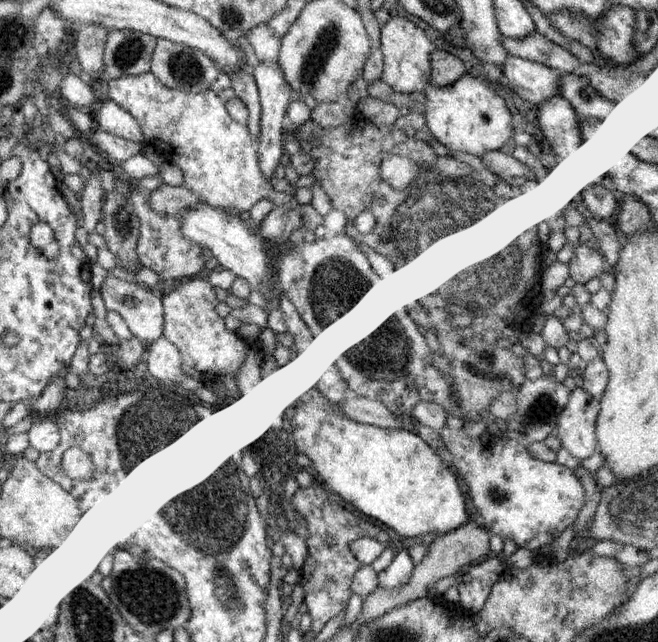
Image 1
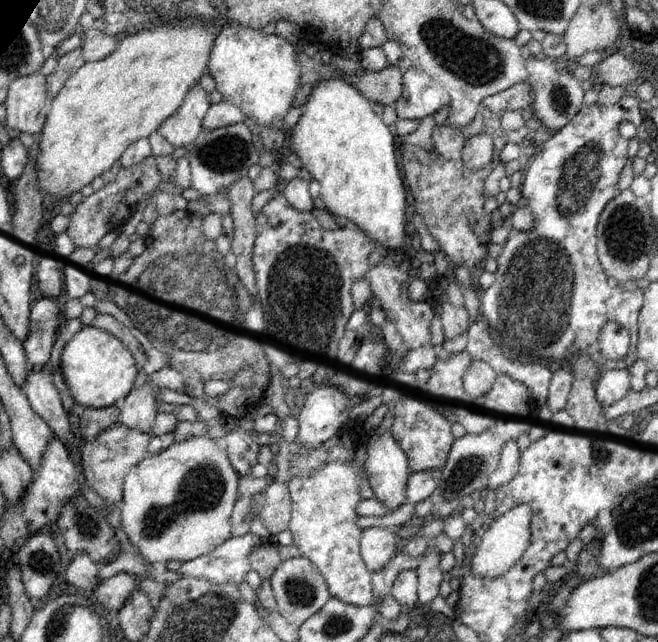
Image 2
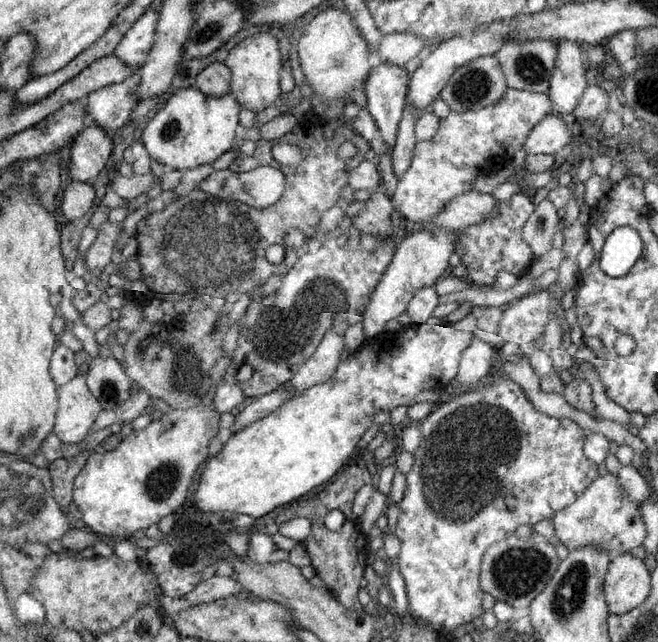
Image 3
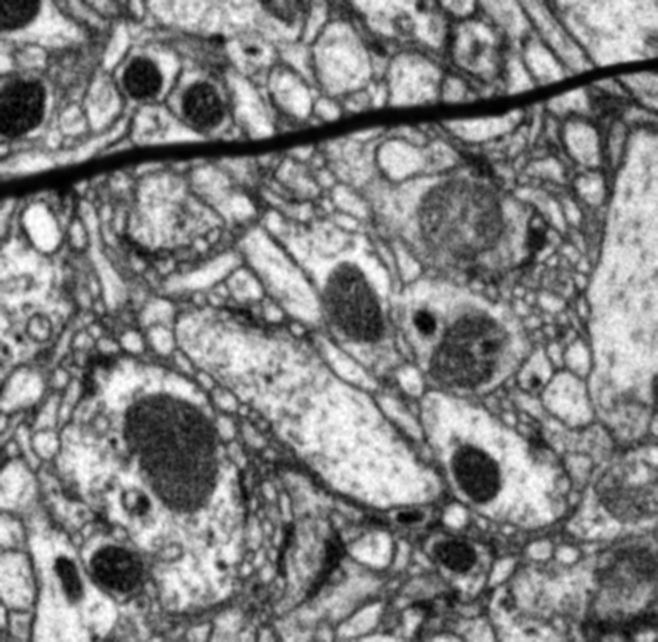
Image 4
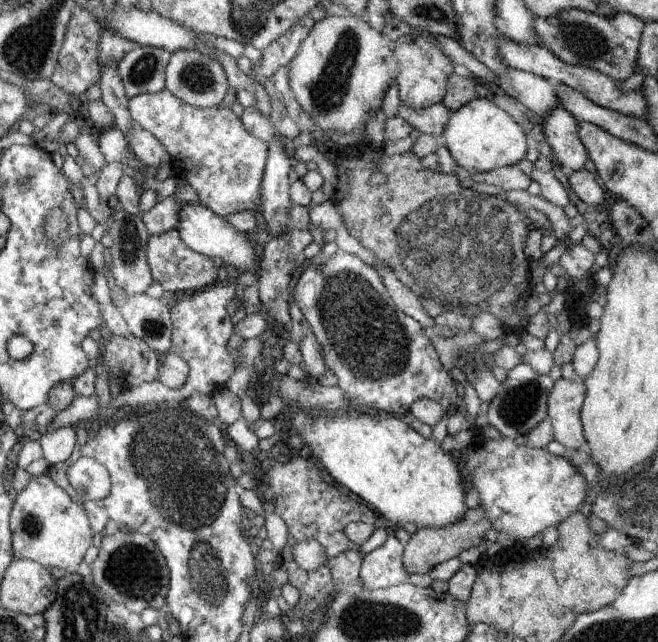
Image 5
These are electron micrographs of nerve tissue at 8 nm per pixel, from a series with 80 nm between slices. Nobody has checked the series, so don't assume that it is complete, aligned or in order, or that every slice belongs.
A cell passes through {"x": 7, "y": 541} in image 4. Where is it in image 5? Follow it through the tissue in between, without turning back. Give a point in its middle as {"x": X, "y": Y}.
{"x": 48, "y": 526}

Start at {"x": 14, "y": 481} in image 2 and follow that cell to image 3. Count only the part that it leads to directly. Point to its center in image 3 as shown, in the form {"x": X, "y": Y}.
{"x": 133, "y": 48}

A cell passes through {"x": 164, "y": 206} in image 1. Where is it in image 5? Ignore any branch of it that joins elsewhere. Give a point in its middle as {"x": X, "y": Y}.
{"x": 163, "y": 218}

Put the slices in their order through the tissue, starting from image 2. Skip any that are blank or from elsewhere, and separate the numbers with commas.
2, 5, 1, 3, 4

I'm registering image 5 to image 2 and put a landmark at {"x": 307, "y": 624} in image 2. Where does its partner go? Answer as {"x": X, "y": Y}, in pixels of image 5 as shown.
{"x": 170, "y": 53}

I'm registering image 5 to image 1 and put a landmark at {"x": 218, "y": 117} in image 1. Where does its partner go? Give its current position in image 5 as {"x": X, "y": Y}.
{"x": 229, "y": 130}

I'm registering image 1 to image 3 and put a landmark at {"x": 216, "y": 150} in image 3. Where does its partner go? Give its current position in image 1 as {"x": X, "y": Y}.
{"x": 440, "y": 132}

